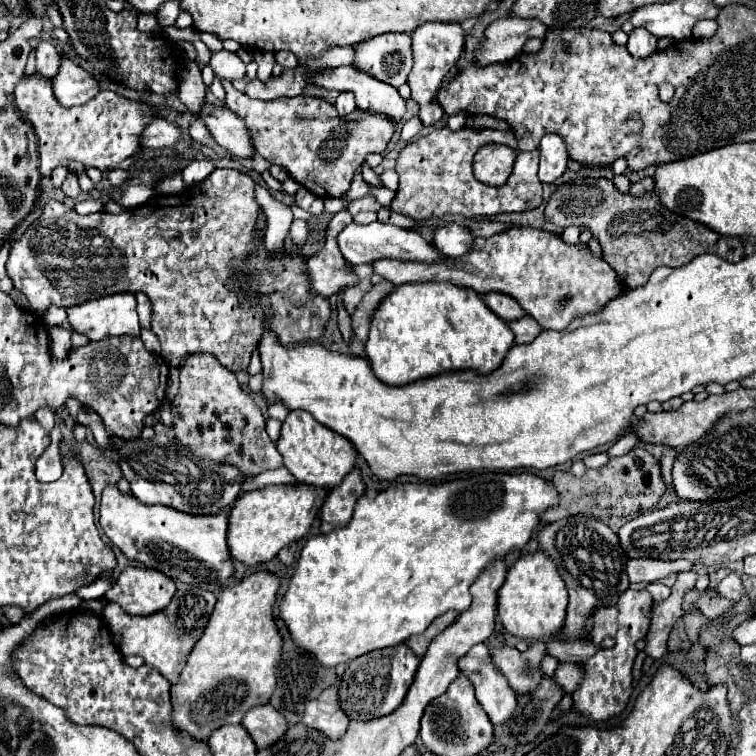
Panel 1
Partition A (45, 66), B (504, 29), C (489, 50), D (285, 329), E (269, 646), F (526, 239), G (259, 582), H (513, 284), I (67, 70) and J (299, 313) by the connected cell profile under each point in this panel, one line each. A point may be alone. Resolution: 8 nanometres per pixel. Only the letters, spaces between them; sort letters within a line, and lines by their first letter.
A
B C
D J
E G
F H
I

